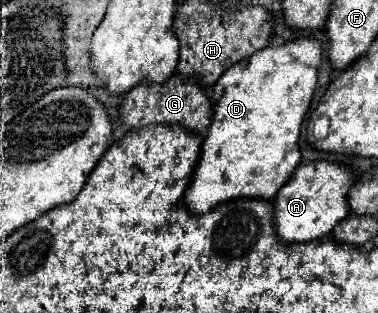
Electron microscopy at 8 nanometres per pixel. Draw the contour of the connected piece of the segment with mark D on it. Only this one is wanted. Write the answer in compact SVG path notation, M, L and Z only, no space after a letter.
M300 37L276 47L266 47L224 71L218 83L210 89L212 123L202 141L198 165L192 175L190 187L184 193L184 205L188 207L188 211L192 211L194 215L202 215L230 199L240 197L264 201L274 199L276 191L290 179L290 175L300 163L298 135L302 119L314 95L320 53L322 53L320 41Z

